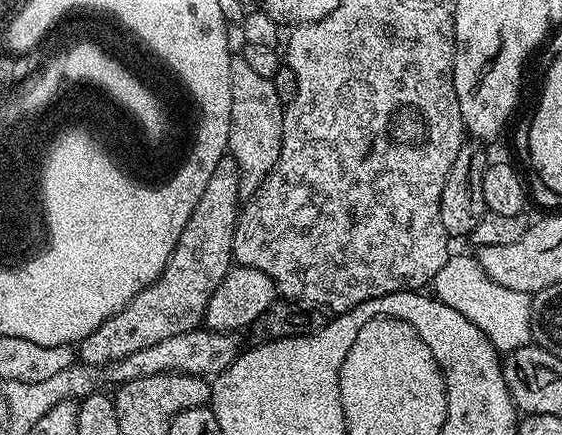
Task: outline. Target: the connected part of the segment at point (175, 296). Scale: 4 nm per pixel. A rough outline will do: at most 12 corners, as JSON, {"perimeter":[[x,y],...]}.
{"perimeter":[[225,155],[159,278],[78,342],[100,367],[200,328],[233,265]]}

